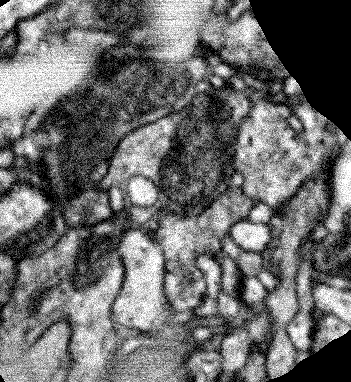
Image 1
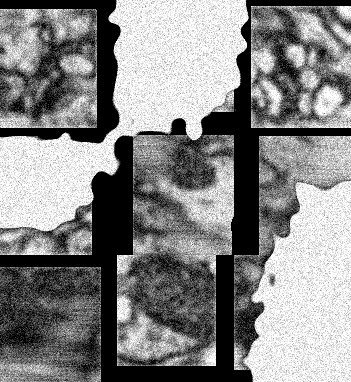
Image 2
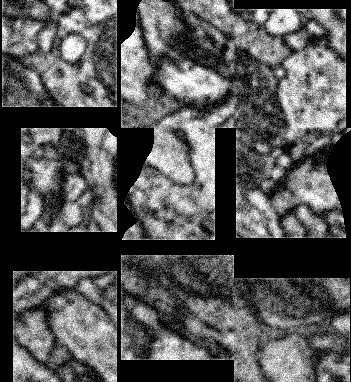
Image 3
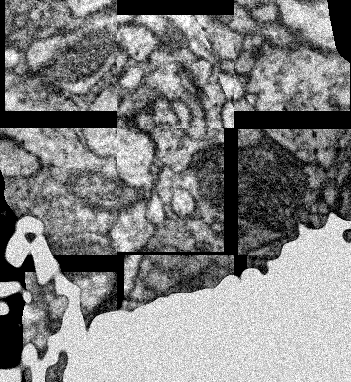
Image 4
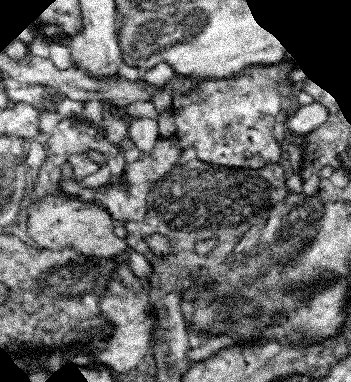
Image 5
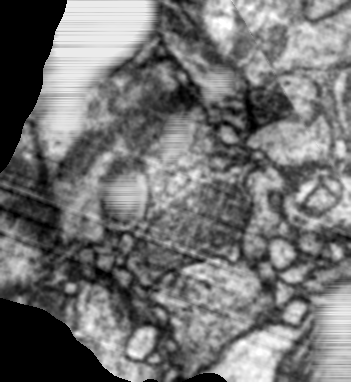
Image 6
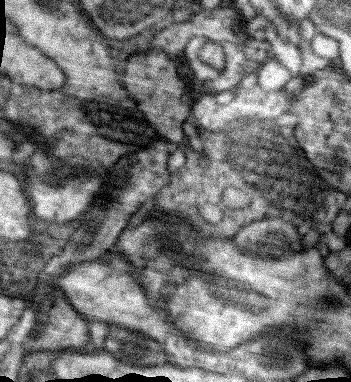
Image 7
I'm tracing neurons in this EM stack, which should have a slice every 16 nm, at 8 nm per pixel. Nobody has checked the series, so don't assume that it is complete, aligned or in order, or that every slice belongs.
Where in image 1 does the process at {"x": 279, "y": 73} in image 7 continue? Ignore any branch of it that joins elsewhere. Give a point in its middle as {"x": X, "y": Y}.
{"x": 256, "y": 236}

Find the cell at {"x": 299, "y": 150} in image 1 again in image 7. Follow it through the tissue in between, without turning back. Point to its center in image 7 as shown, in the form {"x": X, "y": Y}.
{"x": 342, "y": 132}

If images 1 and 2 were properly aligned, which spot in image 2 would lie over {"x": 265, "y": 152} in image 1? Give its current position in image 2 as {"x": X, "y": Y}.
{"x": 5, "y": 30}

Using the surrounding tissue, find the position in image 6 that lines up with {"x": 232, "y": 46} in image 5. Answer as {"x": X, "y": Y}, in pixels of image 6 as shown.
{"x": 242, "y": 372}

